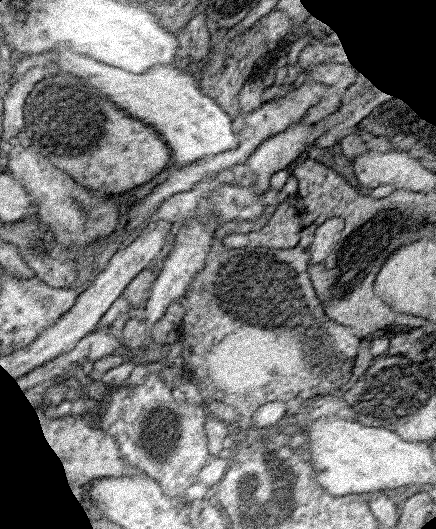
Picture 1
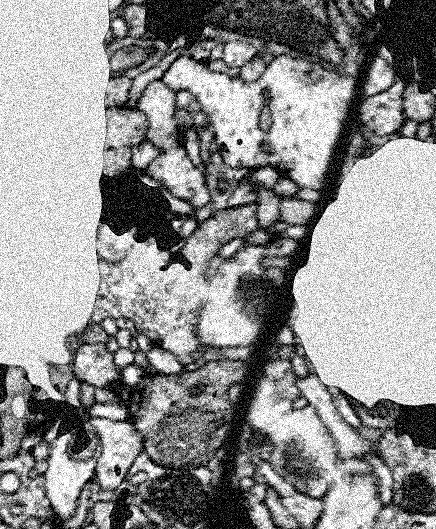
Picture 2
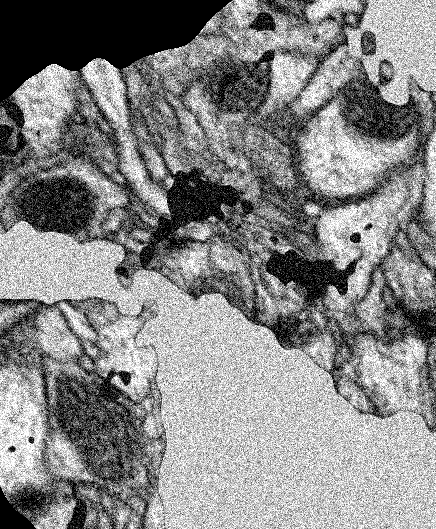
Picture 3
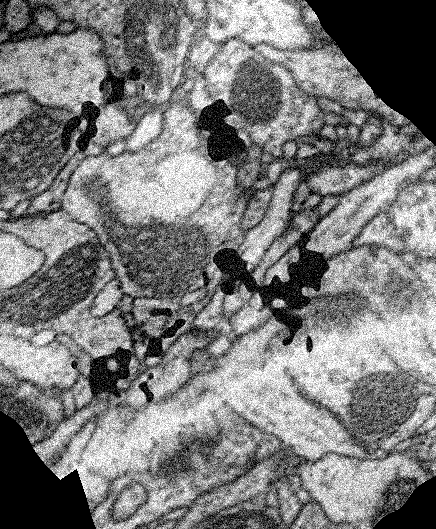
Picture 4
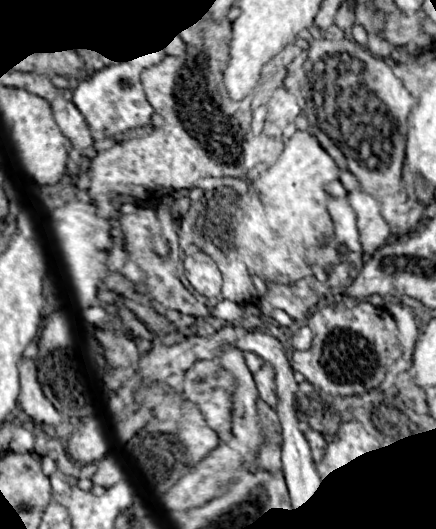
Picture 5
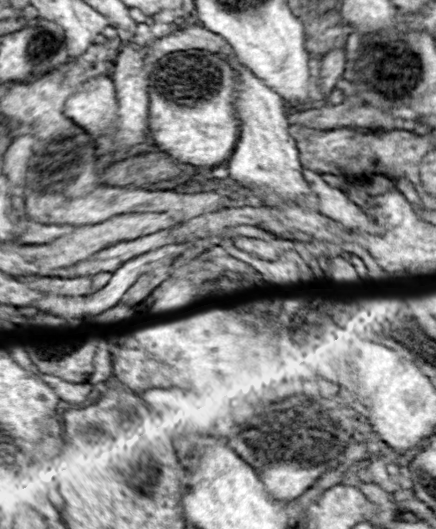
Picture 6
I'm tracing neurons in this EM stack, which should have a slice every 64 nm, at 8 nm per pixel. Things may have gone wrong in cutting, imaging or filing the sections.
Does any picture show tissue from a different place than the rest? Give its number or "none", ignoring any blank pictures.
2

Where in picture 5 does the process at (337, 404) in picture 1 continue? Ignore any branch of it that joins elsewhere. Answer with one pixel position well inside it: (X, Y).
(374, 231)

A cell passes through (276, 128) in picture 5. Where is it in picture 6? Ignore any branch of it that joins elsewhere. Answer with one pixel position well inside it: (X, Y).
(328, 389)

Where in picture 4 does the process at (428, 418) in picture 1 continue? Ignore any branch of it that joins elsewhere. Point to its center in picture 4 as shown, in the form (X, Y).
(25, 148)

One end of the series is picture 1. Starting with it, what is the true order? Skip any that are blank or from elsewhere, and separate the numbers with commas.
1, 4, 6, 3, 5

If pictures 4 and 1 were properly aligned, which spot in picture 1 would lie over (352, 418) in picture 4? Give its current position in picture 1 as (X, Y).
(99, 103)

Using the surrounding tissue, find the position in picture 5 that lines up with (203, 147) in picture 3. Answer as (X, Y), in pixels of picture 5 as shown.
(207, 394)

